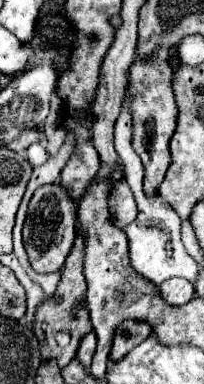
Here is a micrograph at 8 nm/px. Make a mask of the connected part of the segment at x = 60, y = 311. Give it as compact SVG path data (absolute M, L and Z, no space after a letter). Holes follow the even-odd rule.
M78 229L76 231L76 241L74 241L74 247L62 267L62 277L60 277L60 283L56 287L56 293L52 297L48 297L38 309L36 309L36 315L34 315L34 325L32 325L32 331L34 335L40 339L40 351L42 351L42 361L48 361L48 359L56 359L58 367L66 367L68 361L72 357L76 357L76 351L78 351L78 343L80 339L92 331L92 325L90 325L90 317L86 313L86 277L82 273L82 261L84 261L84 233ZM68 329L72 333L72 341L66 345L66 347L60 347L56 343L56 333L58 331L64 331Z

